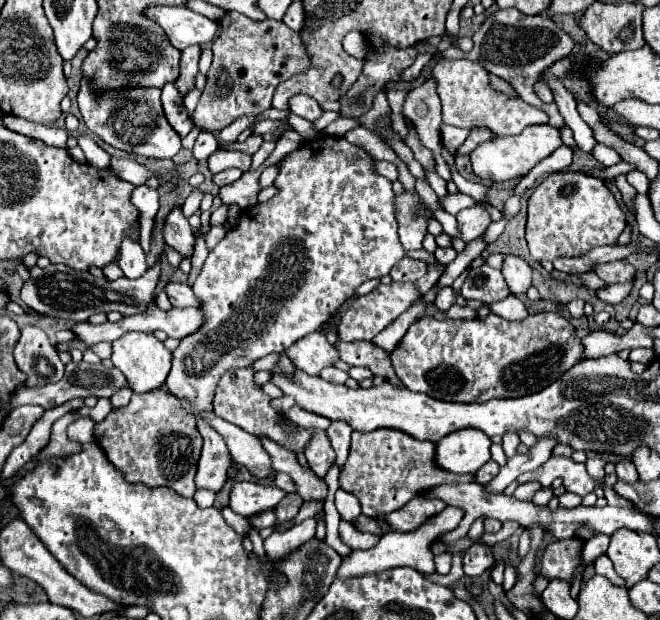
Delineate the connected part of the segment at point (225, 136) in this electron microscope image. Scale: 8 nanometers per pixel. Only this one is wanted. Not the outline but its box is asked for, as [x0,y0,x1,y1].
[215,117,255,149]

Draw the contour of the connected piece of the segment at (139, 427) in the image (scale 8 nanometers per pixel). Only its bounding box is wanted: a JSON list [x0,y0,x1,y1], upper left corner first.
[95,391,203,497]

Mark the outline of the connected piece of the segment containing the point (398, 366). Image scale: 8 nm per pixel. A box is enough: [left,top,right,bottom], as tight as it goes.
[391,313,579,403]

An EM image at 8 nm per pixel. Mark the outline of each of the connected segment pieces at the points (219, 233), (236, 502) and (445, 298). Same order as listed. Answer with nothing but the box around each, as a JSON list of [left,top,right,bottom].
[[205,225,225,249],[229,481,285,517],[437,287,466,313]]

